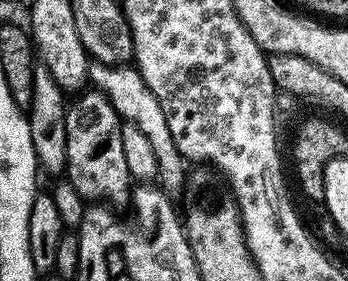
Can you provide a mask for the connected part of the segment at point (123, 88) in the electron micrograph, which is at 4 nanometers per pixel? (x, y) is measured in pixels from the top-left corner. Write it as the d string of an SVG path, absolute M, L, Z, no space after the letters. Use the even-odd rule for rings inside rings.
M118 64L113 67L114 80L108 80L102 85L105 96L115 107L116 112L123 119L132 119L140 127L154 149L157 167L157 181L168 192L181 191L186 180L188 164L182 152L173 142L170 134L168 117L161 108L156 95L149 90L146 79L141 75L138 68L132 64Z

